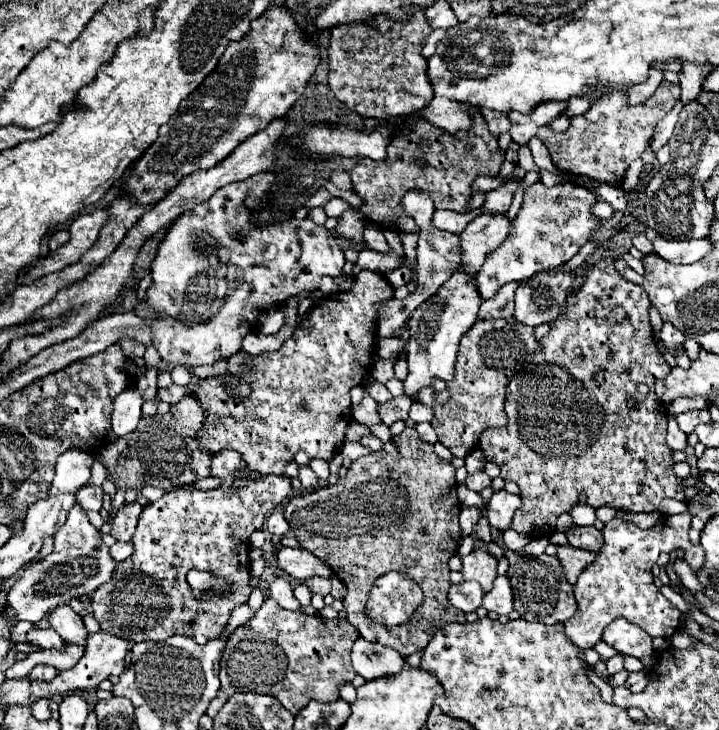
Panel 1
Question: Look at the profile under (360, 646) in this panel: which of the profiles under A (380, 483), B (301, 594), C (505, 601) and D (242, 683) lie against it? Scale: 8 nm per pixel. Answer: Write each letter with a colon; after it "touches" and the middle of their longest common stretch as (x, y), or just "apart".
A: touches (383, 645)
B: apart
C: apart
D: touches (350, 657)

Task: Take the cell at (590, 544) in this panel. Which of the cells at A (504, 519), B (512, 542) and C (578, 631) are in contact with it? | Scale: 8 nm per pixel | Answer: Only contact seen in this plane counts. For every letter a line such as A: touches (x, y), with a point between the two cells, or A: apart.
A: apart
B: apart
C: touches (601, 542)

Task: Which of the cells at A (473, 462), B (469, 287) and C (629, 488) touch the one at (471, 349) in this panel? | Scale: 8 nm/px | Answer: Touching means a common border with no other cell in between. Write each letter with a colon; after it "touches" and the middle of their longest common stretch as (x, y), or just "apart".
A: touches (470, 451)
B: touches (454, 368)
C: touches (505, 394)

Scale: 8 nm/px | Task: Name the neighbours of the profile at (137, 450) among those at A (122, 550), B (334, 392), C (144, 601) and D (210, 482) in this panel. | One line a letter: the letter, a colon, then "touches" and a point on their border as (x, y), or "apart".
A: apart
B: touches (201, 426)
C: touches (210, 465)
D: touches (196, 480)

